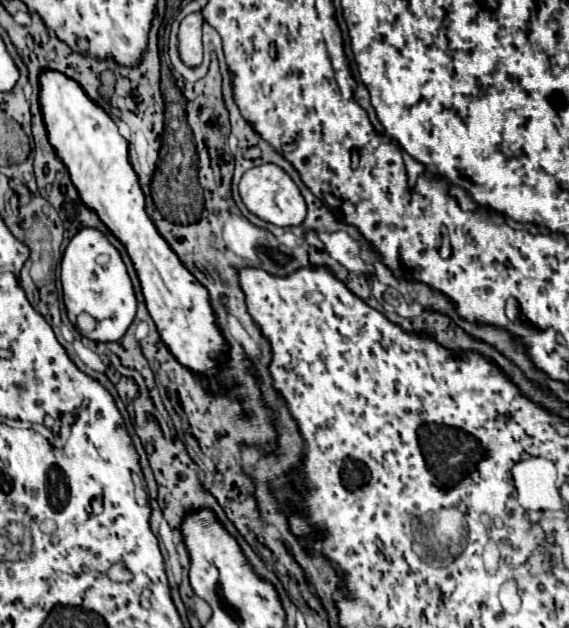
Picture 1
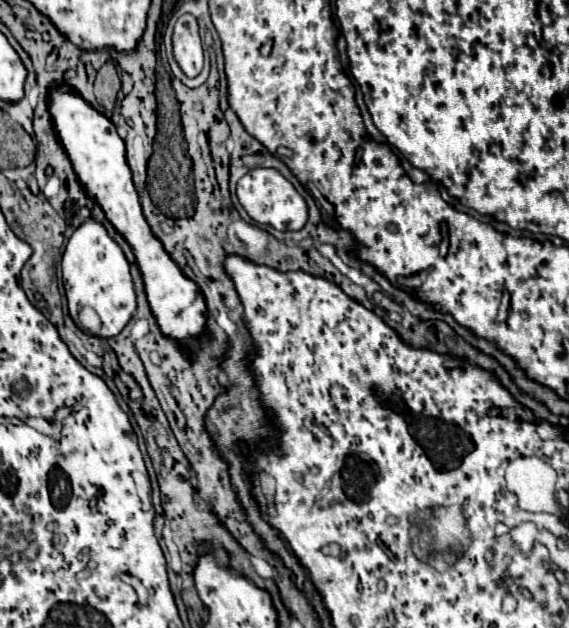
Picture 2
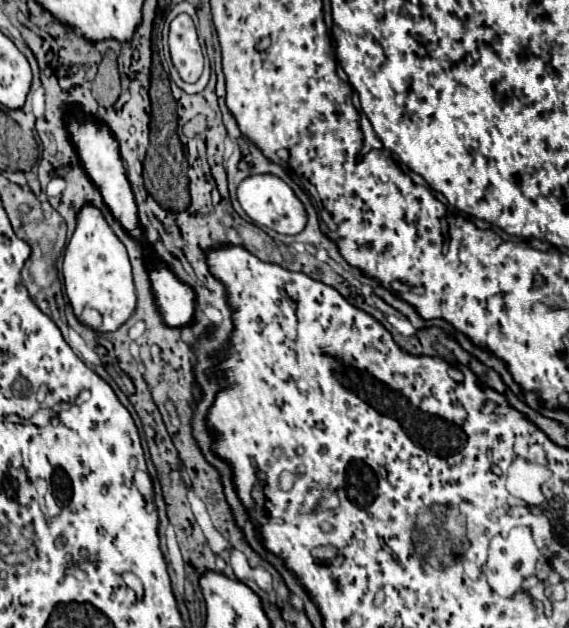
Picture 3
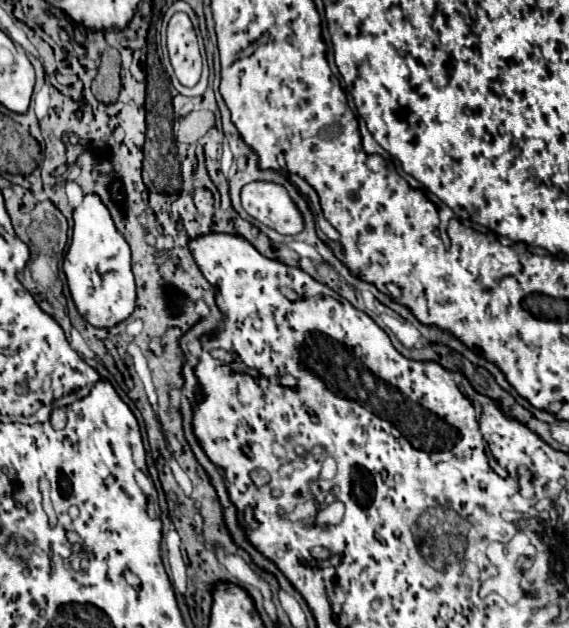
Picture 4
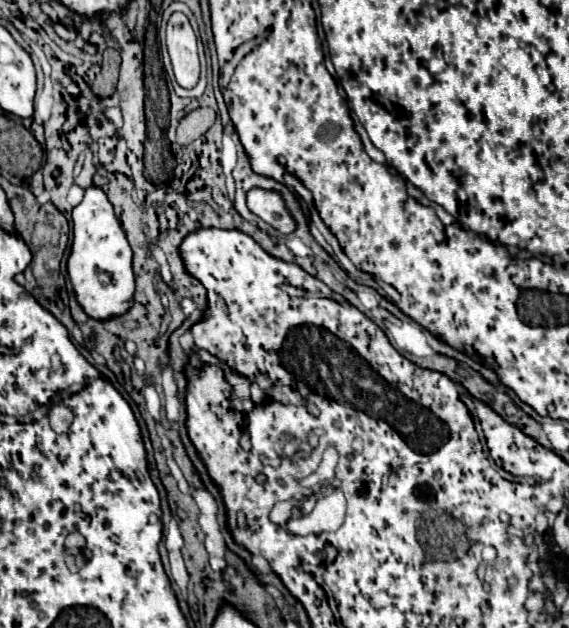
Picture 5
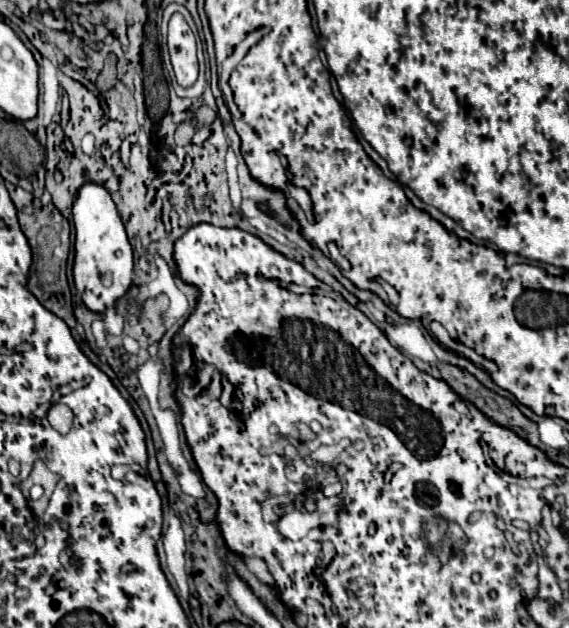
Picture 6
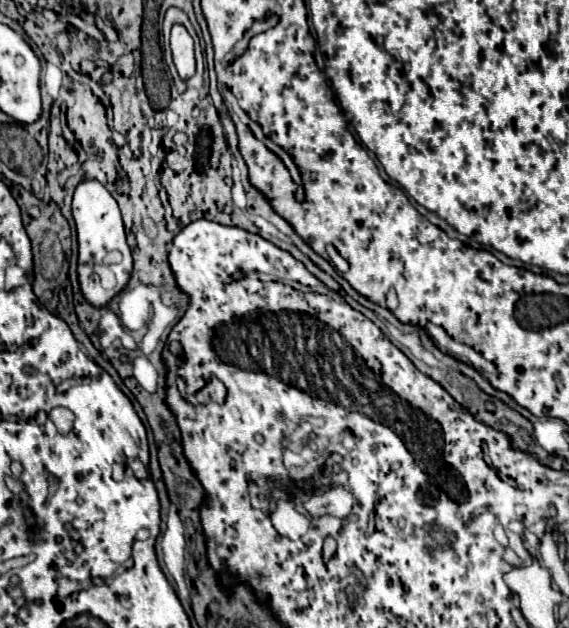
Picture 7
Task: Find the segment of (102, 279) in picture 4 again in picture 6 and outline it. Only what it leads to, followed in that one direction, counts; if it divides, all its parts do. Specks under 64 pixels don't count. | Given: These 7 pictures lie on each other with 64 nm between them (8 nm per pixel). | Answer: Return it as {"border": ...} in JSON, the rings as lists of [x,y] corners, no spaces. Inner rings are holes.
{"border":[[[86,182],[78,190],[72,216],[76,228],[74,284],[84,304],[92,312],[102,314],[110,304],[114,304],[118,296],[122,296],[130,288],[134,274],[134,250],[126,238],[126,230],[118,214],[118,208],[104,186]]]}

